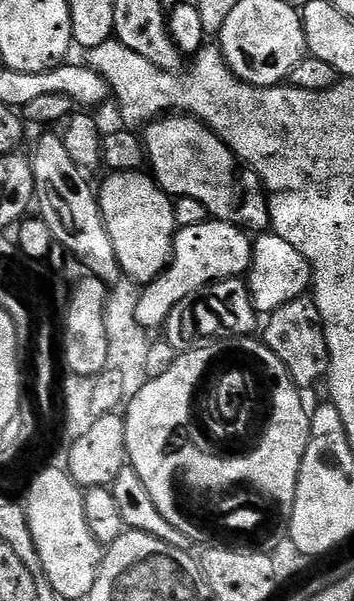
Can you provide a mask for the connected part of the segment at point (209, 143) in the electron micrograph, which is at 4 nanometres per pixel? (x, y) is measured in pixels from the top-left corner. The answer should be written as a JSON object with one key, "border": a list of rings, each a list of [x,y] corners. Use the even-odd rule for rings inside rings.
{"border":[[[166,114],[150,123],[143,132],[143,143],[151,175],[170,197],[195,198],[207,206],[210,217],[222,220],[250,234],[270,231],[269,197],[261,180],[237,155],[194,116]]]}

